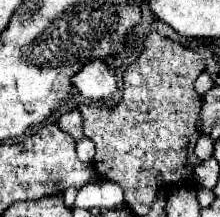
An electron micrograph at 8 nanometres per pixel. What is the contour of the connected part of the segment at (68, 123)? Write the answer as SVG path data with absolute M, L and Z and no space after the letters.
M70 109L68 113L64 113L60 119L58 119L58 127L66 133L70 133L74 139L82 139L84 133L82 133L82 117L80 117L80 111L78 109Z

